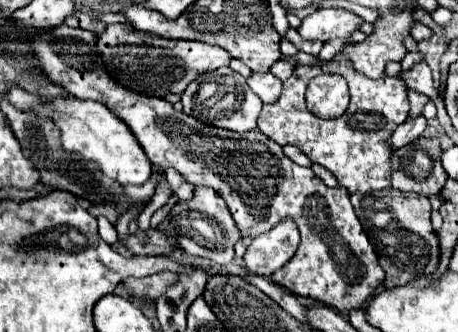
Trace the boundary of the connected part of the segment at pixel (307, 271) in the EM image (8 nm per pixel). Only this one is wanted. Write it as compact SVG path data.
M68 25L36 33L30 39L34 59L52 83L58 83L76 99L92 99L106 105L134 131L152 165L162 169L174 167L192 185L212 187L228 203L242 237L252 239L270 231L278 221L292 219L300 229L302 241L298 255L270 277L274 283L280 283L296 295L330 305L340 313L364 307L372 299L384 281L384 271L352 209L348 191L342 187L326 187L310 167L300 167L290 161L282 153L282 147L258 129L248 133L218 129L200 123L184 111L176 111L160 97L126 91L126 87L114 83L114 79L106 75L106 67L96 61L96 43L98 37L94 33Z

